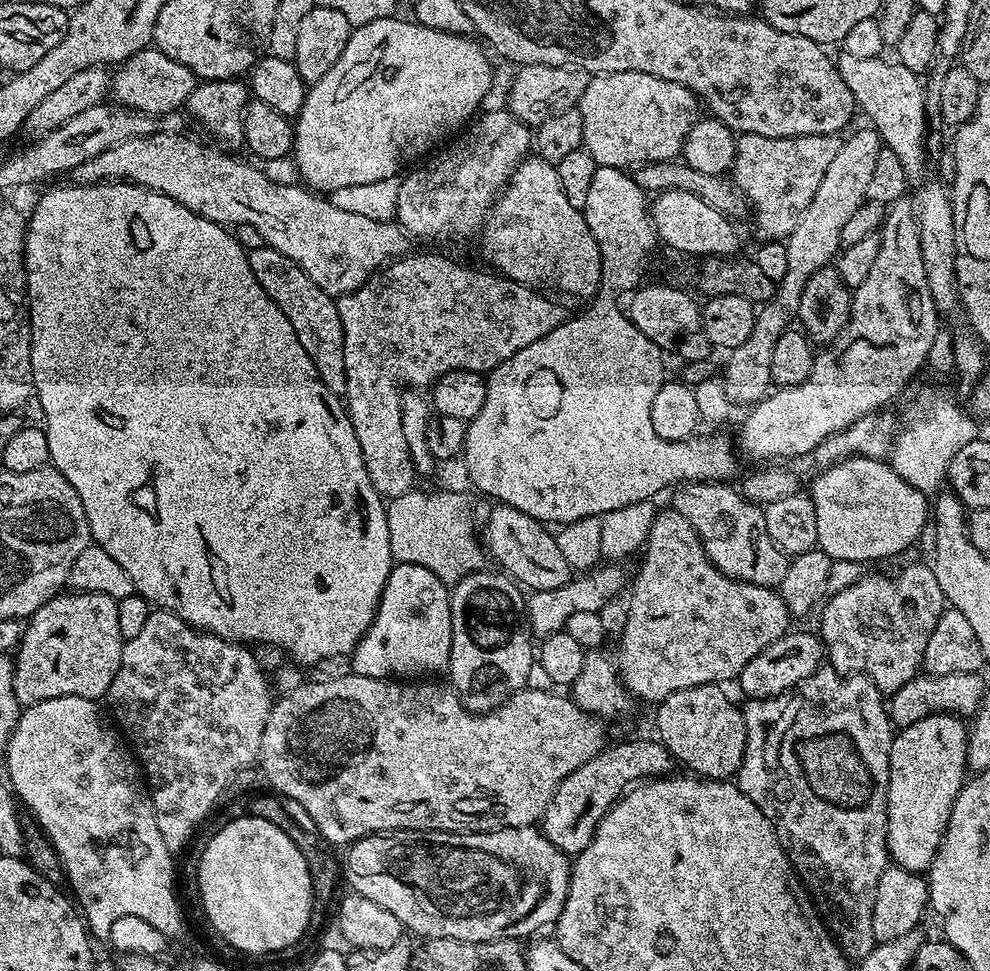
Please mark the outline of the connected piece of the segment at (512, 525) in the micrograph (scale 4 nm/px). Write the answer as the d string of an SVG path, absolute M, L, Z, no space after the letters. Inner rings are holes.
M499 502L491 506L493 508L488 512L488 521L482 524L482 543L487 555L491 559L493 556L501 564L497 565L525 589L541 592L566 586L574 571L566 562L565 555L558 550L555 535L539 520L530 518L530 514L522 514L522 510Z

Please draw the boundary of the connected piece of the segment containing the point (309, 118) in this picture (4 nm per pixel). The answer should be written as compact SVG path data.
M395 15L383 16L374 22L366 22L353 27L352 36L346 42L346 50L342 50L342 58L338 58L338 62L334 62L334 66L330 66L328 73L304 93L304 105L299 116L294 120L296 137L292 147L292 156L296 162L299 179L317 194L331 194L343 190L345 186L366 186L366 182L378 182L382 178L396 176L399 168L407 169L413 162L419 161L429 150L435 149L445 138L451 137L457 130L463 129L481 111L480 103L487 98L488 91L492 88L492 64L488 61L489 53L482 47L479 39L476 41L472 40L471 35L459 36L442 30L430 30L411 19L408 19L409 21L396 19Z

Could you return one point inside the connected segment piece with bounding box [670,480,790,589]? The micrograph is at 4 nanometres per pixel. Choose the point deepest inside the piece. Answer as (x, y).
(732, 529)

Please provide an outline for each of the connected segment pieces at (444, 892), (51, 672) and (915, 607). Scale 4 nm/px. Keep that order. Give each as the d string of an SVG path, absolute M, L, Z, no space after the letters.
M530 826L530 827L516 827L516 828L500 828L500 829L489 829L489 830L473 830L473 831L470 831L470 832L409 832L409 831L407 831L407 830L393 830L393 831L391 831L391 832L374 832L374 833L372 833L372 835L371 835L371 836L364 836L364 837L362 837L362 839L361 839L361 840L357 840L357 841L355 841L355 843L353 843L353 844L352 844L352 845L351 845L351 847L349 847L349 848L348 848L348 849L347 849L347 852L348 852L348 884L349 884L349 885L348 885L348 886L347 886L347 887L348 887L348 888L349 888L349 889L351 889L351 891L353 891L353 892L357 892L357 893L358 893L358 894L362 894L362 895L363 895L363 896L365 896L365 897L366 897L366 898L370 898L370 902L378 902L378 906L382 906L382 907L383 907L383 908L384 908L384 909L386 909L386 910L390 910L390 914L394 914L394 918L398 918L398 922L402 922L402 923L403 923L403 924L404 924L404 926L405 926L405 929L407 929L407 931L408 931L408 932L409 932L409 933L412 933L412 934L415 934L415 935L416 935L416 936L417 936L417 937L419 937L419 936L418 936L418 935L420 935L420 938L427 938L427 939L430 939L430 940L465 940L465 941L466 941L466 942L478 942L478 941L479 941L479 940L515 940L515 939L517 939L517 938L525 938L525 937L524 937L524 936L528 936L528 935L529 935L529 936L528 936L528 937L531 937L531 936L532 936L532 935L533 935L533 934L536 934L536 933L532 933L532 934L531 934L531 932L536 932L536 931L538 931L538 930L539 930L539 928L544 928L544 927L546 927L546 926L547 926L547 924L548 924L548 927L549 927L549 926L552 926L552 925L555 925L555 922L556 922L556 920L557 920L557 918L558 918L558 917L560 917L560 914L561 914L561 912L562 912L562 906L564 906L564 905L565 905L565 900L566 900L566 894L567 894L567 893L568 893L568 892L569 892L569 878L570 878L570 876L571 876L571 859L570 859L570 858L569 858L569 857L568 857L568 856L567 856L567 855L565 855L565 853L564 853L564 852L560 852L560 851L559 851L559 850L557 850L557 848L556 848L556 847L555 847L555 846L554 846L554 845L552 845L552 843L550 843L550 842L549 842L549 840L548 840L548 839L547 839L547 838L546 838L546 837L544 837L544 834L543 834L543 831L542 831L542 830L541 830L541 829L540 829L540 828L539 828L539 827L536 827L536 826Z
M69 591L68 596L64 595L53 596L33 616L27 617L24 637L14 653L14 694L22 706L63 696L99 701L107 697L110 682L114 682L114 674L118 674L125 640L118 630L117 600L97 592Z
M928 562L908 564L897 576L861 575L850 586L832 592L823 604L819 609L818 635L824 646L827 663L835 672L869 676L882 694L902 690L902 686L906 686L906 682L913 680L921 671L926 642L930 642L930 634L934 634L934 626L938 626L938 618L946 607L942 586L938 586L938 578L934 578L934 570Z

